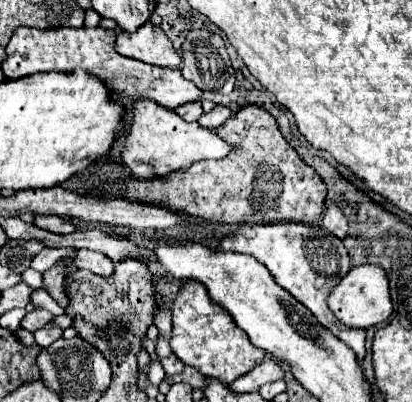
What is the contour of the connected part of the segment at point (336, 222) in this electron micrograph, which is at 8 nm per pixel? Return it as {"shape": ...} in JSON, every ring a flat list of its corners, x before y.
{"shape":[[328,207,328,209,324,211,322,225,324,225,330,233,334,233,336,237,340,237,340,239,344,239,344,237,346,237,348,223,346,223,344,213,342,213,338,207]]}

